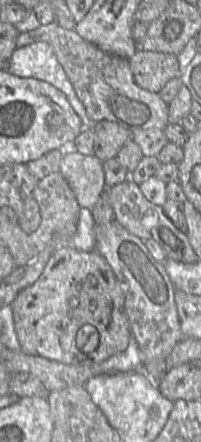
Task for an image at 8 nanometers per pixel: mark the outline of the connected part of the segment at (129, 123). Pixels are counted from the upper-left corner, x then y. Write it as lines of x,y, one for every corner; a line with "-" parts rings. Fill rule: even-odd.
56,22
19,32
17,48
47,42
71,82
77,98
92,121
116,122
129,131
164,129
169,123
169,107
158,93
141,88
134,80
128,59
112,55
82,38
75,29
66,29

